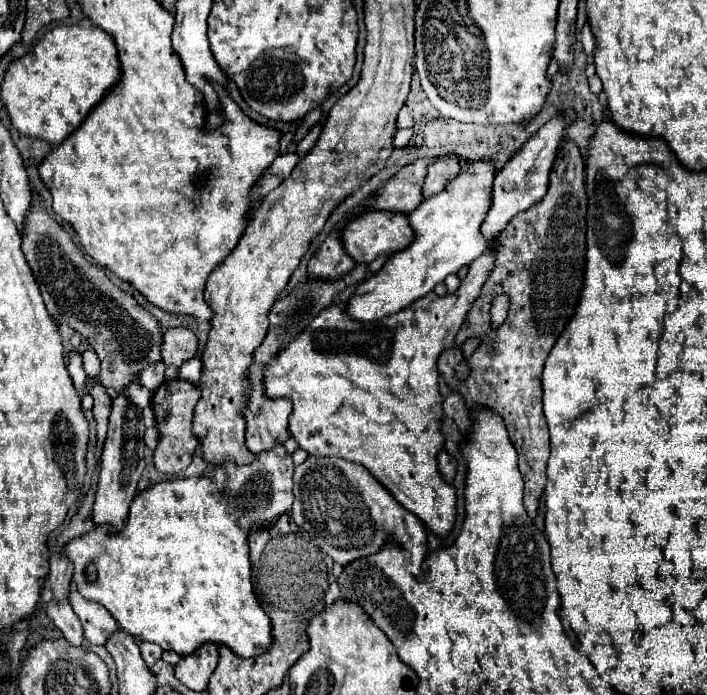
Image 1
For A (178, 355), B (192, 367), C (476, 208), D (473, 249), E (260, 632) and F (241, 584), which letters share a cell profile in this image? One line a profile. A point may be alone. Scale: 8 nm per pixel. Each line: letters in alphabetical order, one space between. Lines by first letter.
A
B
C D
E F

